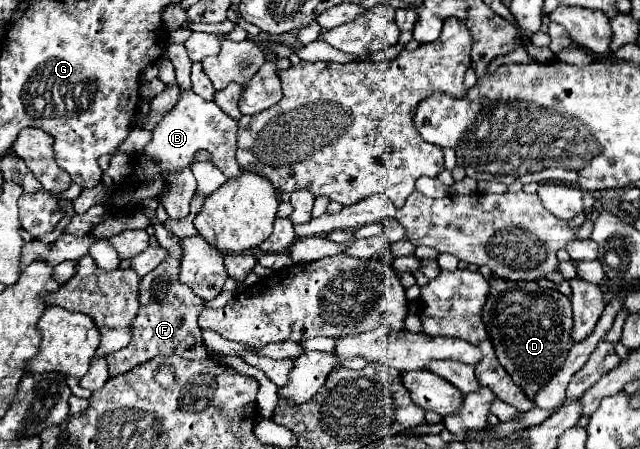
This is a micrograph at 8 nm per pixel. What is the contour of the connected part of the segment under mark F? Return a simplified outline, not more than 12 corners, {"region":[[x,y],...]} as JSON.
{"region":[[144,199],[168,259],[140,279],[132,343],[106,357],[112,377],[152,357],[206,359],[204,309],[178,279],[180,239]]}

